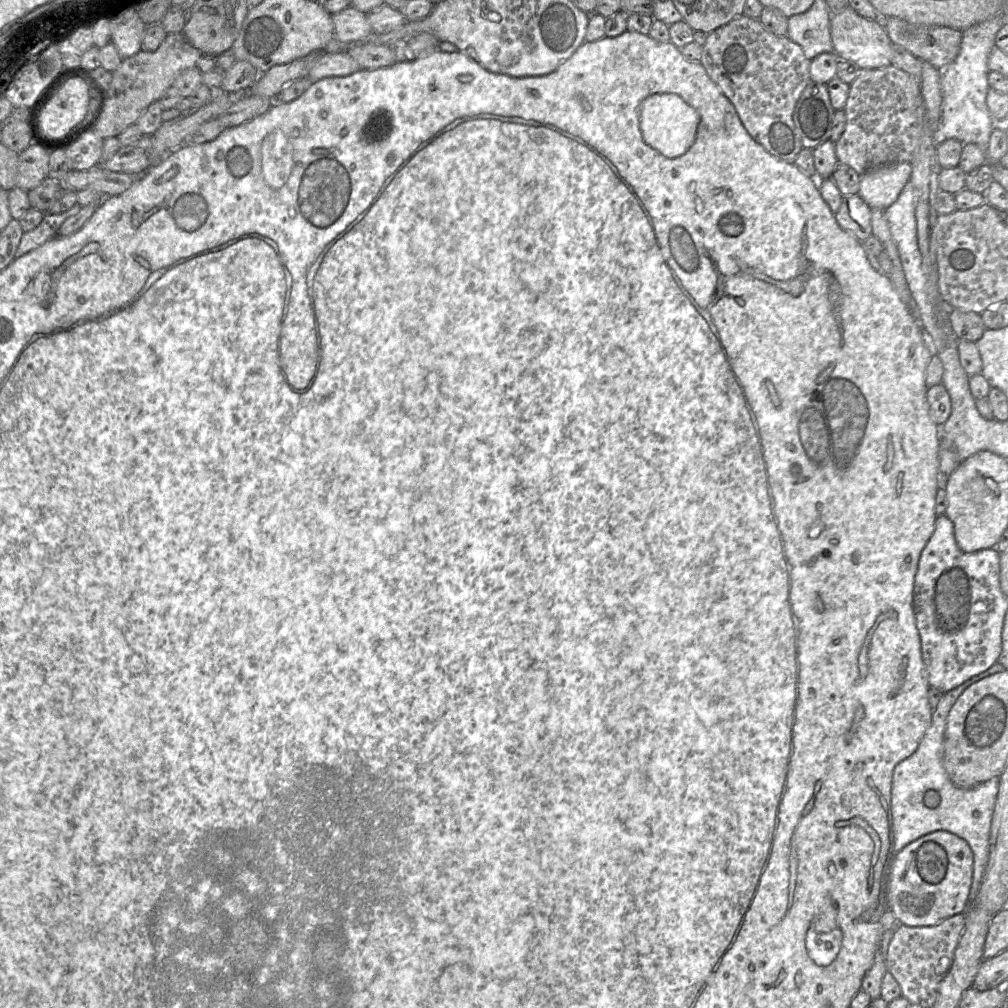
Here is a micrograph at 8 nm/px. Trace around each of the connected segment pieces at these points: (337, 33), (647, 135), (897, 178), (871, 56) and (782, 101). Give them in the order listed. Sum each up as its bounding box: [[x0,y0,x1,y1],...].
[[332,5,372,44],[640,93,699,157],[858,162,912,210],[830,6,891,69],[701,14,811,163]]

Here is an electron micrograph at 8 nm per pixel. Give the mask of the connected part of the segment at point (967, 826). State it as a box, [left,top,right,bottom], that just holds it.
[891,662,1006,903]

